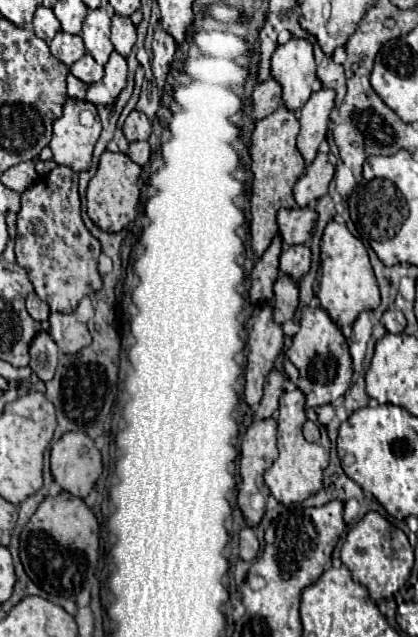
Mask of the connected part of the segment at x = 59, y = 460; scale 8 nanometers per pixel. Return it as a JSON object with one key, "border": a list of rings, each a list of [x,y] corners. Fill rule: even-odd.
{"border":[[[65,432],[51,446],[53,478],[73,496],[85,498],[101,470],[101,454],[85,432]]]}

